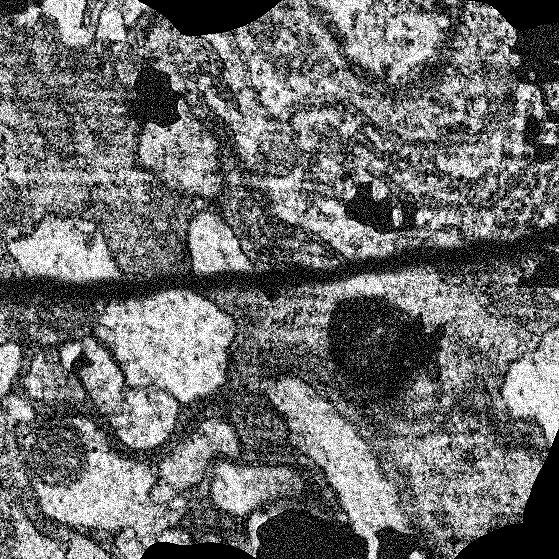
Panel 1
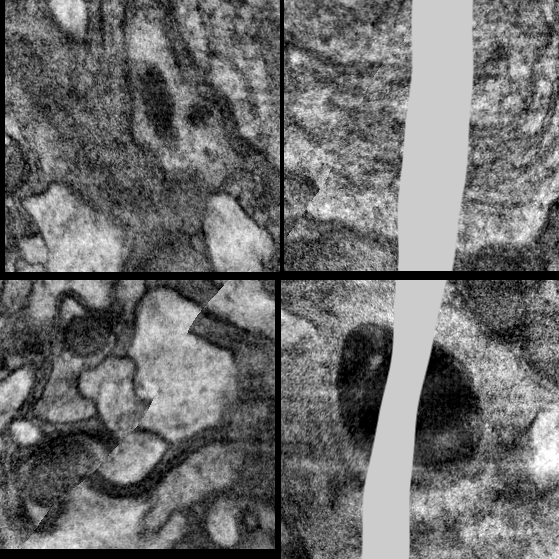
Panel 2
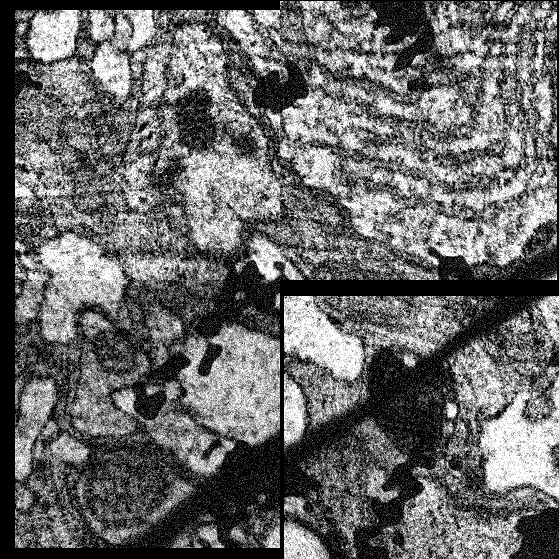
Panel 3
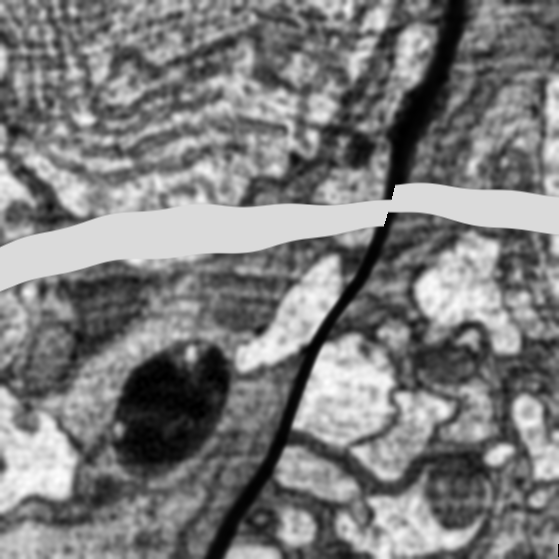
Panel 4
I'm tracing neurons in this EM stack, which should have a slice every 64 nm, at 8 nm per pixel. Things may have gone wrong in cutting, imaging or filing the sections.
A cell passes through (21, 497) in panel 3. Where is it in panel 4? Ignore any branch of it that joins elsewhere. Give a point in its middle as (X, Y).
(538, 500)

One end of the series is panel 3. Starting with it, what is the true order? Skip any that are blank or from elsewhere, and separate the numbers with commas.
3, 4, 2, 1

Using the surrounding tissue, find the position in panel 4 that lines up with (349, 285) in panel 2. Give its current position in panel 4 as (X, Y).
(213, 308)

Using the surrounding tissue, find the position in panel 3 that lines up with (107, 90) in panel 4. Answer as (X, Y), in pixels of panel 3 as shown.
(462, 112)

